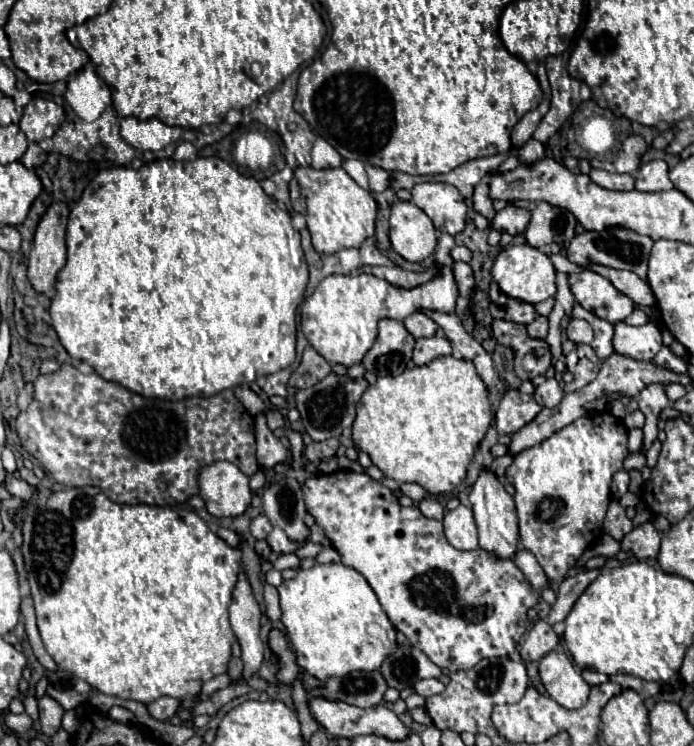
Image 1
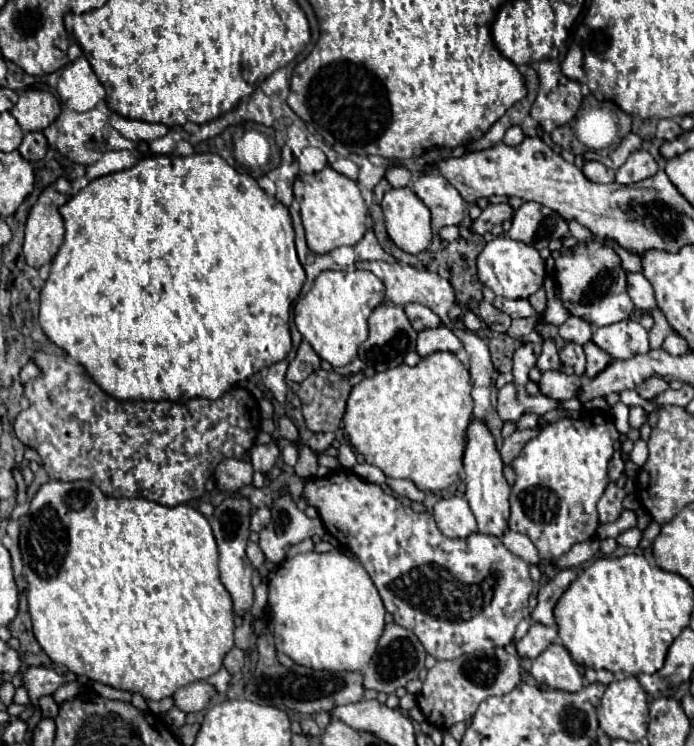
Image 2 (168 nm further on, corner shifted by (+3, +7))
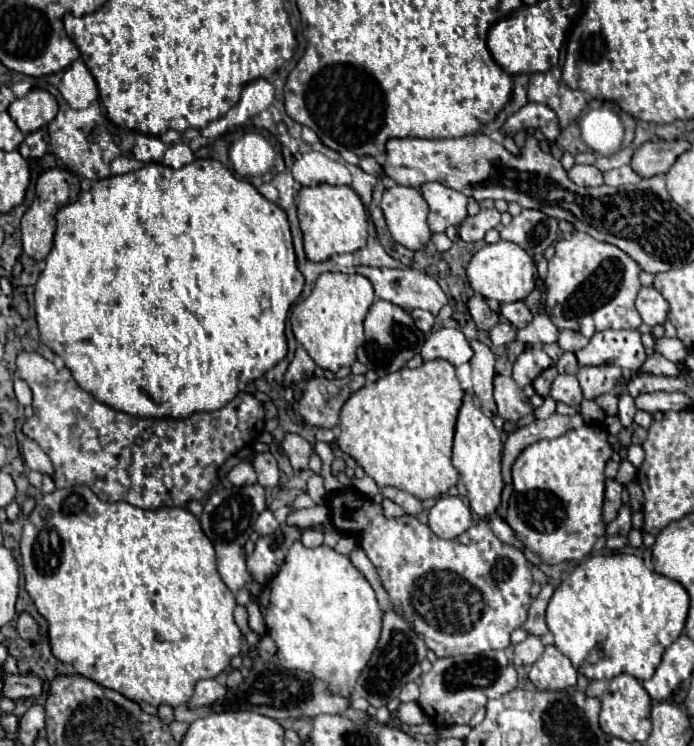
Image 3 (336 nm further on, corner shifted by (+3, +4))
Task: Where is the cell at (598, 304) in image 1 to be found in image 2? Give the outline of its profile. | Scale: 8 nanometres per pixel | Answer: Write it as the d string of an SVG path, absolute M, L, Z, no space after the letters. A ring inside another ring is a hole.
M578 243L574 245L572 255L562 253L556 259L556 285L568 311L586 319L590 325L612 325L628 319L634 313L632 299L626 293L626 271L622 269L618 255L606 245Z

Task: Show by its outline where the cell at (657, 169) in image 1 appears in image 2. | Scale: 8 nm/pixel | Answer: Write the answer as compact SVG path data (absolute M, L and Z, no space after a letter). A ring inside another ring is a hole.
M634 151L628 161L616 171L616 183L622 185L630 185L630 183L638 183L642 179L648 179L652 175L656 175L658 171L658 163L654 161L654 157L648 151Z

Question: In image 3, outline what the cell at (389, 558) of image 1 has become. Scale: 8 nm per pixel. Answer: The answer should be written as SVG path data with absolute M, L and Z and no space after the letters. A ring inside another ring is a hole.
M354 490L338 492L330 496L330 510L334 526L344 534L358 534L362 536L362 550L376 566L386 592L394 608L404 616L406 622L412 624L418 636L426 642L426 646L438 656L448 658L456 654L478 654L486 650L500 650L510 646L512 630L524 624L528 618L530 586L532 586L532 572L528 568L528 560L524 558L522 550L500 542L494 532L488 528L486 520L472 524L466 534L462 534L462 542L442 540L438 538L426 524L420 524L412 516L402 516L400 520L384 518L382 508L370 500L362 500L360 494Z

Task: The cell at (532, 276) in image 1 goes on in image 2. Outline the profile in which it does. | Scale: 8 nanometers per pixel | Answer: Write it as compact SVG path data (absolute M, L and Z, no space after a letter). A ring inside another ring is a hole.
M508 237L492 239L478 255L478 279L486 287L490 287L496 295L502 295L506 299L528 299L532 293L536 293L542 287L544 275L546 275L546 265L540 253L534 247L528 247L526 243Z

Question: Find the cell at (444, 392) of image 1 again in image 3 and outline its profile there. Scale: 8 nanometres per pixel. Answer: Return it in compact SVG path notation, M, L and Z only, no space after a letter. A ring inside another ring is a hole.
M444 360L424 362L420 368L400 368L372 384L354 392L340 410L338 446L352 456L364 472L380 486L396 486L418 500L446 494L458 482L458 470L452 466L452 440L456 428L456 414L462 404L464 390L456 380L456 368Z

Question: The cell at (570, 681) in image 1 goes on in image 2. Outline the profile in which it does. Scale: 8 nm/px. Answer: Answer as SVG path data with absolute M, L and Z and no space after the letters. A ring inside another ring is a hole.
M550 645L532 663L532 677L550 689L576 693L584 687L584 677L564 645Z

